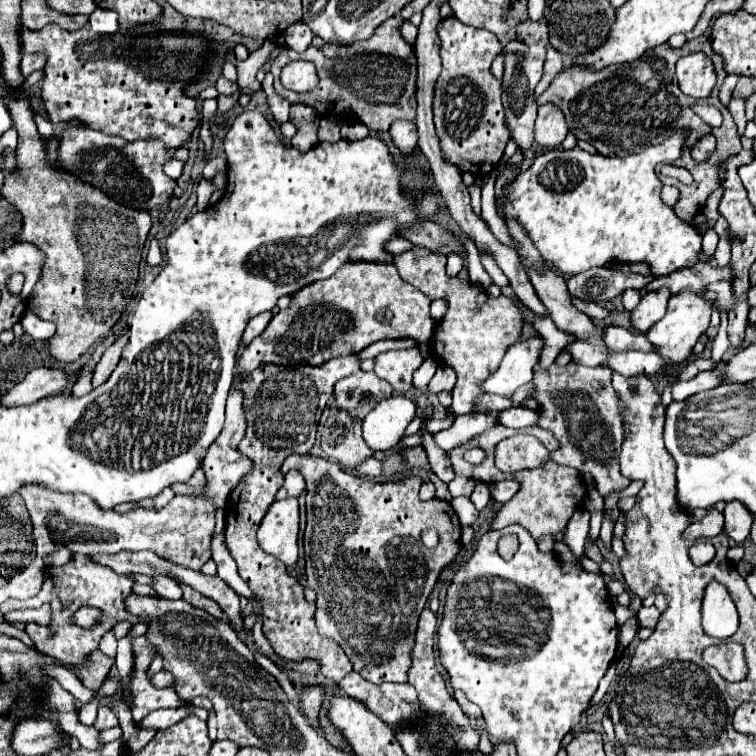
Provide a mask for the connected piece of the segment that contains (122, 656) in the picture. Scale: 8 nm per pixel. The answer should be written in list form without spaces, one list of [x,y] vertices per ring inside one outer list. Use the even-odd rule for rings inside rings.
[[[123,637],[119,639],[119,649],[117,649],[117,657],[115,657],[115,665],[121,677],[121,683],[125,685],[129,681],[129,673],[133,671],[133,651],[131,651],[131,639]]]

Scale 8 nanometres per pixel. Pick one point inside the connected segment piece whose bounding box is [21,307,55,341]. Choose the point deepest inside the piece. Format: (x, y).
(38, 329)

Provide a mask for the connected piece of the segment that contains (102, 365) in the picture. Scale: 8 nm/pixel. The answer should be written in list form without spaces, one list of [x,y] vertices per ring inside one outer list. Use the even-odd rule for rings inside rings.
[[[121,335],[111,347],[107,347],[105,349],[105,353],[103,353],[103,357],[101,357],[101,361],[97,363],[97,367],[95,367],[95,373],[93,373],[93,387],[99,387],[99,385],[103,385],[109,377],[111,377],[111,373],[113,373],[113,369],[117,367],[117,363],[119,363],[119,359],[121,359],[121,349],[123,349],[123,345],[127,343],[127,335]]]

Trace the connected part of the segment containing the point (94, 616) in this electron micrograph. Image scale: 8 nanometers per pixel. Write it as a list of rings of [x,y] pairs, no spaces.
[[[81,607],[75,611],[73,615],[73,623],[81,629],[93,629],[95,625],[101,623],[101,611],[95,609],[95,607]]]

